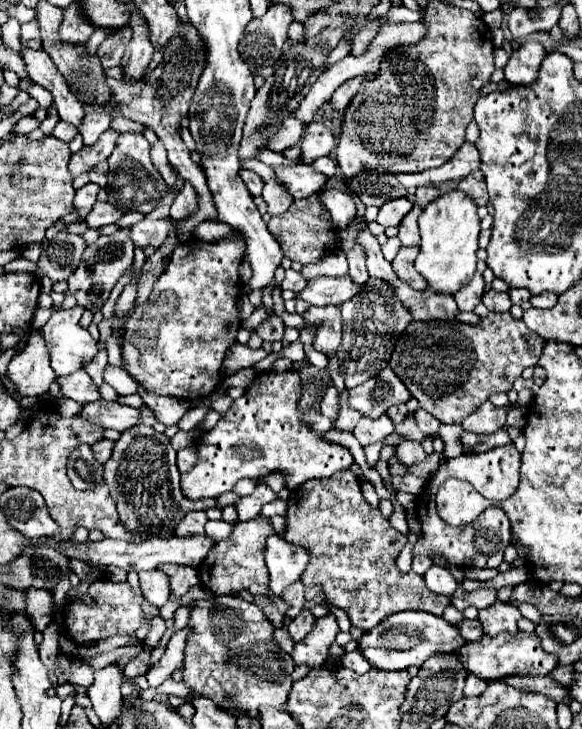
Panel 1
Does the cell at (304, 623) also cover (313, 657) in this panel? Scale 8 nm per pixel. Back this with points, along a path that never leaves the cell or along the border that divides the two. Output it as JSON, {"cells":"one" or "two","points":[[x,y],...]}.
{"cells":"two","points":[[295,642],[301,641],[308,633],[312,632],[312,629],[315,629],[317,619]]}

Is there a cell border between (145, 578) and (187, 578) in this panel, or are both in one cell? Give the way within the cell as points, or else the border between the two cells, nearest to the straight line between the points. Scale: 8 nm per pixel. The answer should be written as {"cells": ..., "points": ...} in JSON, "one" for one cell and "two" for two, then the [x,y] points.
{"cells":"two","points":[[158,568],[159,571],[163,571],[163,573],[168,574],[169,581],[171,584],[171,597],[169,598],[165,606],[159,608]]}

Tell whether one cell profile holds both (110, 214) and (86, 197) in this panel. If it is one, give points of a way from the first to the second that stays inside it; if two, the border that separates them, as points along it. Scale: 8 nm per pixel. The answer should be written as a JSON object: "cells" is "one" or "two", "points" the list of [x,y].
{"cells":"two","points":[[85,218],[88,216],[88,213],[93,209],[93,206],[96,204],[97,201]]}

